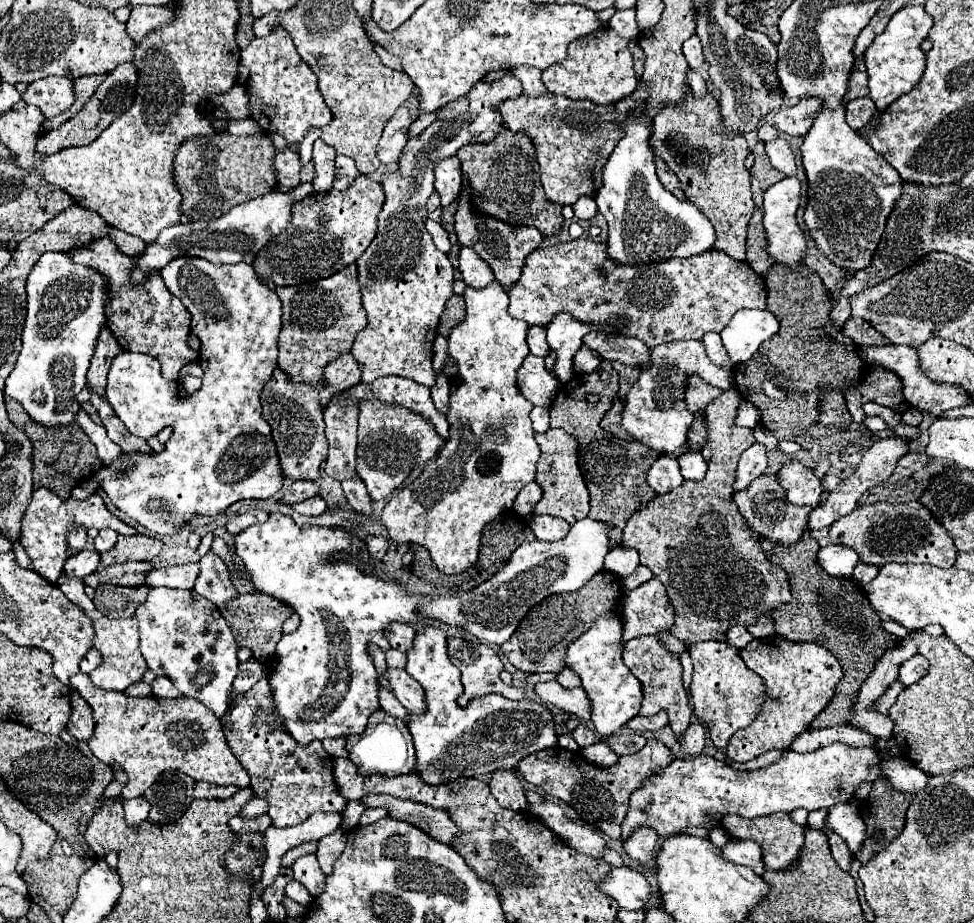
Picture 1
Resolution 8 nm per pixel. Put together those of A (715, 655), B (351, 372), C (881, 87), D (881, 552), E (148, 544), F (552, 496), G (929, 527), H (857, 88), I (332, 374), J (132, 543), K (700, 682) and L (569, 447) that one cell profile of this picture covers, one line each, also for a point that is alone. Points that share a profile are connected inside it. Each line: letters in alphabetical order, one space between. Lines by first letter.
A K
B I
C
D G
E J
F L
H

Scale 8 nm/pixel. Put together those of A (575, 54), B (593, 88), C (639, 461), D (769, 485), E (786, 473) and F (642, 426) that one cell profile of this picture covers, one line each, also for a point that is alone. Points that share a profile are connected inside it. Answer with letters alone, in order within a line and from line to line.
A B
C
D
E
F

